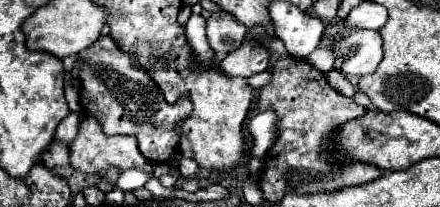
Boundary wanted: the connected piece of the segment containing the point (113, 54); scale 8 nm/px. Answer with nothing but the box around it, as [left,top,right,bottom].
[79,36,191,164]

